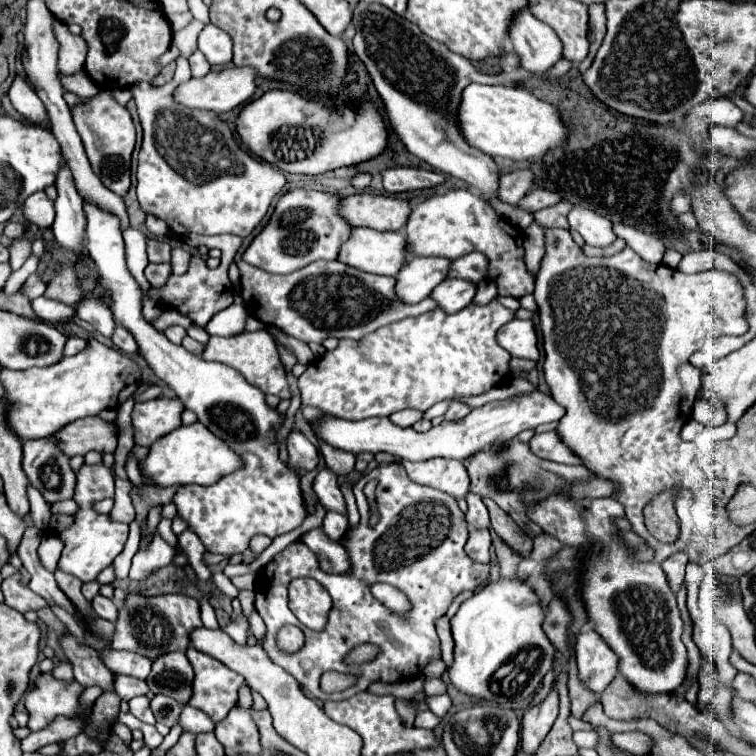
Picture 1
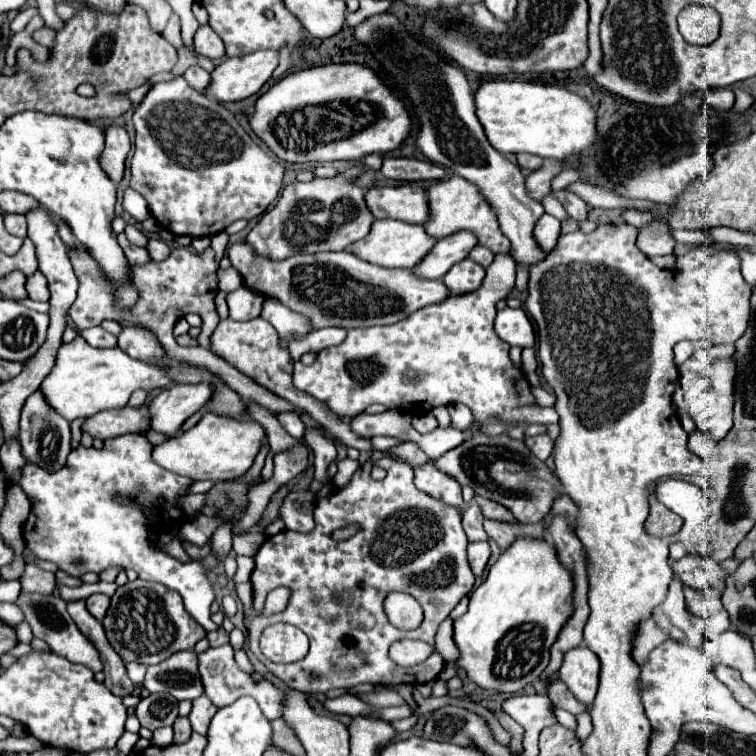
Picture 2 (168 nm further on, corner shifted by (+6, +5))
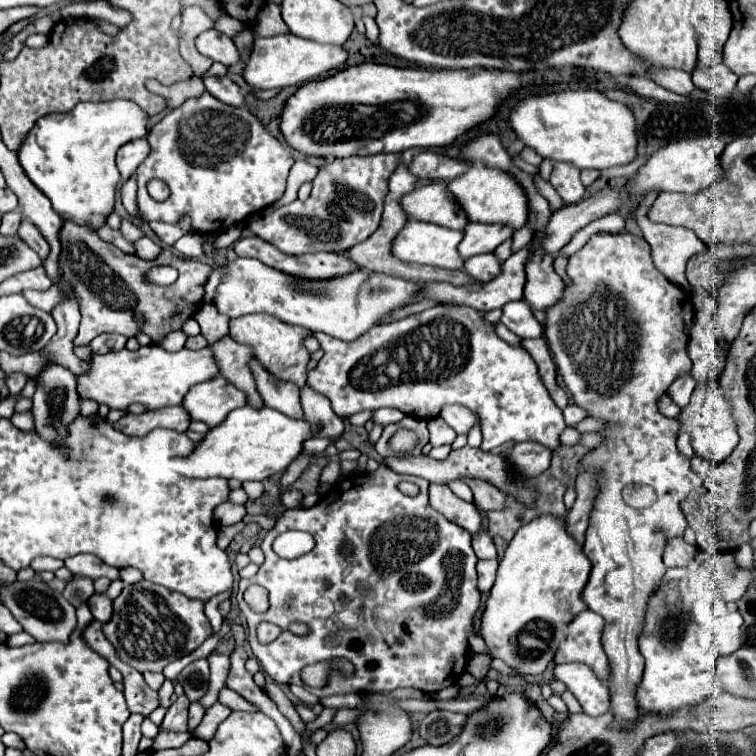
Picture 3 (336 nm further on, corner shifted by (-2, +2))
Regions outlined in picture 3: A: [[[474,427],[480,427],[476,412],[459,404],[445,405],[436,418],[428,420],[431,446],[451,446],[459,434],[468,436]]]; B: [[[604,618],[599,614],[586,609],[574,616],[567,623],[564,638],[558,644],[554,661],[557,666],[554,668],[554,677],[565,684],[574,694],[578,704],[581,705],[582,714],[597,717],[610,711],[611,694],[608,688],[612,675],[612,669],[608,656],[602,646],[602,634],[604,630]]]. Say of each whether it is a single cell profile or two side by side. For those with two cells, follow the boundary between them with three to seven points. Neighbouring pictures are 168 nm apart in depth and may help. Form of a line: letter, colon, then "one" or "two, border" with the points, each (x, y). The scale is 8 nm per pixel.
A: two, border (438, 416), (448, 425), (457, 435)
B: two, border (557, 665), (565, 662), (583, 663), (603, 684), (607, 685)

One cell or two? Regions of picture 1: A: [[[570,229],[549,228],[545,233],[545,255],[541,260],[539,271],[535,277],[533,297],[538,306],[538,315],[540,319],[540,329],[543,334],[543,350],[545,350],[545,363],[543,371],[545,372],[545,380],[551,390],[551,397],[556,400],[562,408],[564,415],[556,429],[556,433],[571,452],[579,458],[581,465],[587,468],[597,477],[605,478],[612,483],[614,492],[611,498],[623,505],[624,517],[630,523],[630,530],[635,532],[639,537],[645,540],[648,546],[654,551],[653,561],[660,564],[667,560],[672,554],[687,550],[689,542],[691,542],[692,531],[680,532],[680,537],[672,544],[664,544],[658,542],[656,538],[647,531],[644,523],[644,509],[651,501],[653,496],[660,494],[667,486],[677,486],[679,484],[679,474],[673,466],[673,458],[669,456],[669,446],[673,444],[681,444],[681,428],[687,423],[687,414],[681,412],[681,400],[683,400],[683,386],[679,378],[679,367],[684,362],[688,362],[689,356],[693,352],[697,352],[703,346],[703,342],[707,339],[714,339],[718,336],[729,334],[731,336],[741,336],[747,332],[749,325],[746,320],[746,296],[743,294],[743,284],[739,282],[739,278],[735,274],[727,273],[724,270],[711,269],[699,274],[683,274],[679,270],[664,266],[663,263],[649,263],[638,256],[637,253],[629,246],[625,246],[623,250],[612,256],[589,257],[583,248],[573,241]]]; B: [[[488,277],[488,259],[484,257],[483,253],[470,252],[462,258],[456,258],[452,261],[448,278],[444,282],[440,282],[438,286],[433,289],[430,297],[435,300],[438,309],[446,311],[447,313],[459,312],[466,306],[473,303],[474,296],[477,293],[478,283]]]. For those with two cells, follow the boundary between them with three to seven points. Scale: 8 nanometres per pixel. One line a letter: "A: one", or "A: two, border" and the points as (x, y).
A: one
B: two, border (448, 277), (460, 277), (477, 283)

